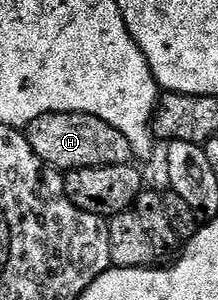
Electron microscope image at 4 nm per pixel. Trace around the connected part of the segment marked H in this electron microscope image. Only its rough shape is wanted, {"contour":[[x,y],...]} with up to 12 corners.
{"contour":[[45,113],[26,127],[33,153],[60,173],[133,159],[101,117]]}

